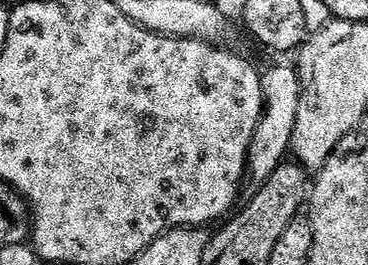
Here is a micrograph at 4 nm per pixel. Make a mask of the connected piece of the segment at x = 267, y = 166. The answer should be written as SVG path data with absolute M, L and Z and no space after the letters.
M273 65L269 70L261 73L261 86L265 106L261 112L259 123L255 127L255 135L251 139L249 148L248 176L253 177L254 186L261 186L273 174L275 167L279 167L286 160L290 152L291 135L295 135L295 118L299 116L299 95L301 84L296 68L289 65Z

